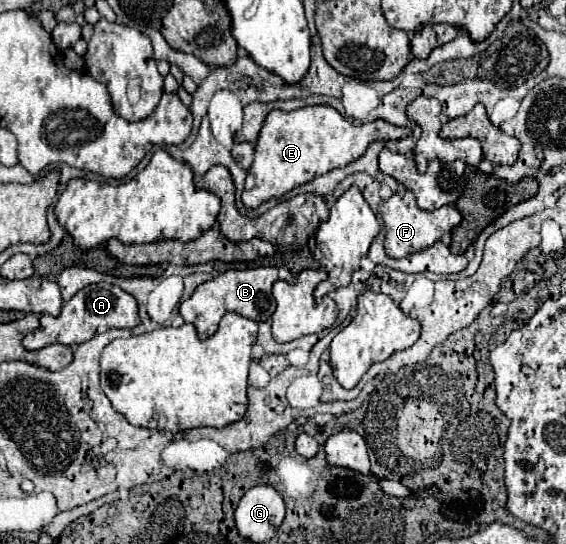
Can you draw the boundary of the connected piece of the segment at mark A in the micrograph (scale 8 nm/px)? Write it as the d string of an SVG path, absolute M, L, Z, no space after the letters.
M95 283L95 285L81 289L69 303L65 303L59 317L51 317L43 313L39 321L41 321L39 329L33 329L23 339L23 347L27 351L37 351L53 343L81 345L89 341L91 337L105 333L109 329L115 329L115 327L133 329L135 325L139 325L139 315L137 315L137 301L129 293L109 283Z

